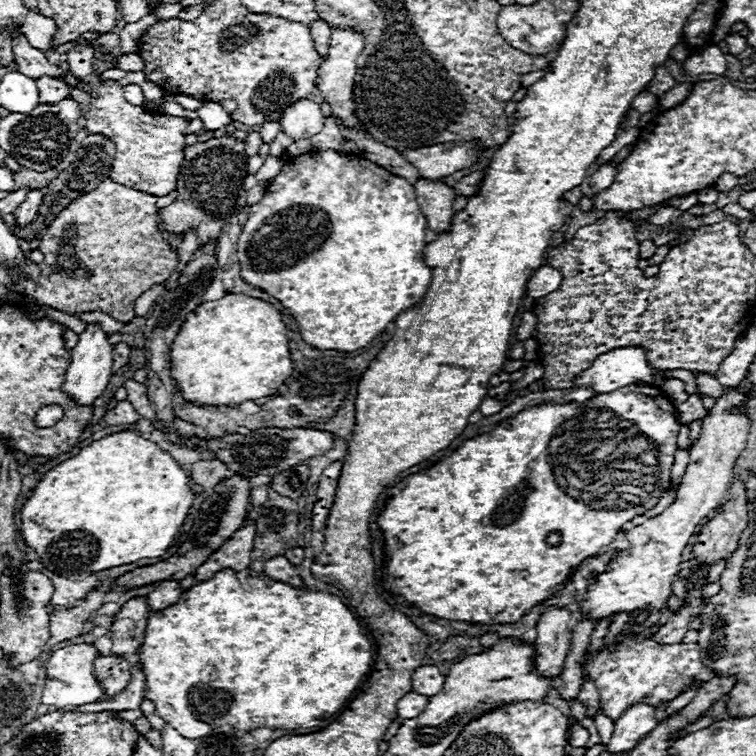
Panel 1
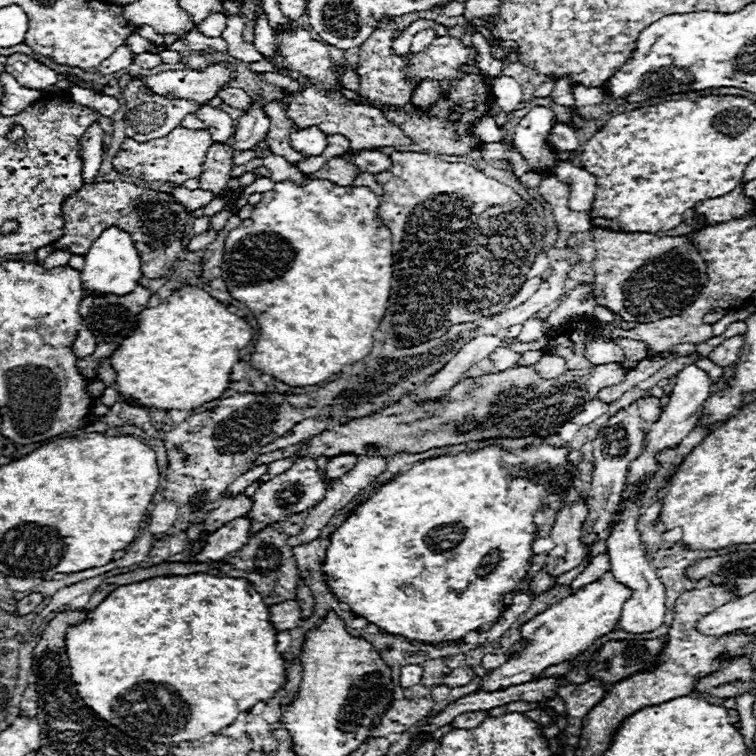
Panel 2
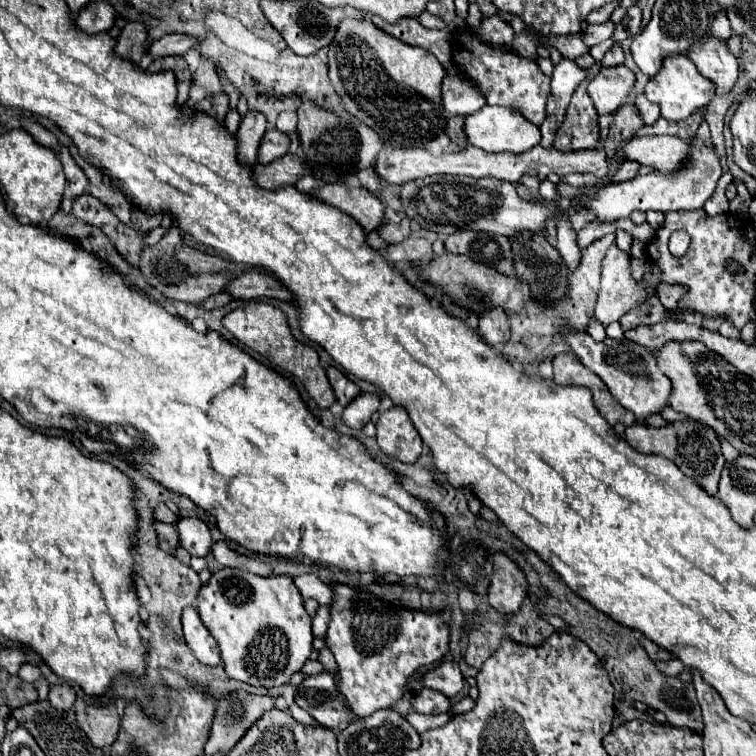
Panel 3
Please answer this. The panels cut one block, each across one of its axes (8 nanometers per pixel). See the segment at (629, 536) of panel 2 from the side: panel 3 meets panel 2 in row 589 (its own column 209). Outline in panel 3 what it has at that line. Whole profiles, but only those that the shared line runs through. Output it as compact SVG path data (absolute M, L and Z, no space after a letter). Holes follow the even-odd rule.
M186 608L182 614L182 626L184 626L184 638L188 648L202 664L208 664L208 666L222 664L218 642L210 634L210 630L202 626L202 618L198 618L198 610Z

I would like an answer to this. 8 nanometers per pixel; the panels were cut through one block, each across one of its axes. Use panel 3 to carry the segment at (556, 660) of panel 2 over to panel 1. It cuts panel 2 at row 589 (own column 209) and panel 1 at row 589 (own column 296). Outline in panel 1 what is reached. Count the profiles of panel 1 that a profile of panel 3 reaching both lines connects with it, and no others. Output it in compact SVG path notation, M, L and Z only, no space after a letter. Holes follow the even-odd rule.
M730 388L720 400L716 400L714 410L710 410L702 422L702 434L698 442L688 450L690 462L680 490L676 492L676 500L660 516L634 526L628 532L630 548L618 550L618 556L610 562L608 572L602 574L598 582L588 586L588 598L582 604L582 610L590 612L592 618L600 620L622 610L632 614L634 610L646 610L648 606L654 610L666 608L666 598L672 594L672 578L678 572L684 546L688 544L702 518L706 518L722 504L732 484L734 464L746 446L750 418L740 412L730 414L728 410L732 406L744 406L744 402L746 394L740 388Z

